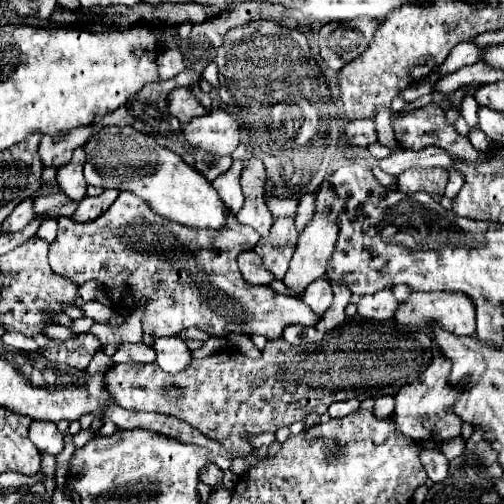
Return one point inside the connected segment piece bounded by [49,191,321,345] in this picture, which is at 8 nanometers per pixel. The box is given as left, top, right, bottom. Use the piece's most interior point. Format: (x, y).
(199, 286)

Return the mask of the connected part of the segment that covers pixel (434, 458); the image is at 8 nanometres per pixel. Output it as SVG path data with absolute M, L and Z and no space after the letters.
M423 449L423 455L421 455L421 463L429 475L429 479L433 483L437 481L443 481L447 477L447 469L449 469L449 461L447 457L437 451L437 449Z

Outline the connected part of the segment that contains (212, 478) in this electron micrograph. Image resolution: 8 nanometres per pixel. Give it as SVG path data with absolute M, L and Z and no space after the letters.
M211 463L211 467L207 467L207 471L203 471L203 483L209 487L217 487L223 481L223 471Z

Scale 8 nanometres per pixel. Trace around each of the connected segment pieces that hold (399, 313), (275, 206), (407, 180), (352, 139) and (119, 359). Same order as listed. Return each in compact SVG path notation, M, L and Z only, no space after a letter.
M439 291L439 293L411 293L407 299L403 299L395 311L395 321L401 325L415 325L415 327L429 327L435 323L437 327L451 331L453 335L473 335L475 333L475 309L471 307L471 301L465 295Z
M269 197L267 199L267 207L273 213L273 217L283 217L283 215L295 217L297 199L277 199L277 197Z
M413 167L397 175L397 189L403 193L427 191L429 195L443 195L447 185L447 171L445 169L421 169Z
M359 119L359 121L349 121L347 123L345 137L351 145L367 147L367 145L377 141L377 131L375 131L371 119Z
M123 343L113 355L115 363L153 363L155 351L153 347L145 347L143 343Z

